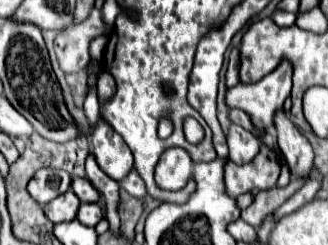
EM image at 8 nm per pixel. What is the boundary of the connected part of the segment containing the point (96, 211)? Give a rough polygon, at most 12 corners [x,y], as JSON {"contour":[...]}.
{"contour":[[82,203],[76,219],[94,227],[102,219],[98,203]]}

